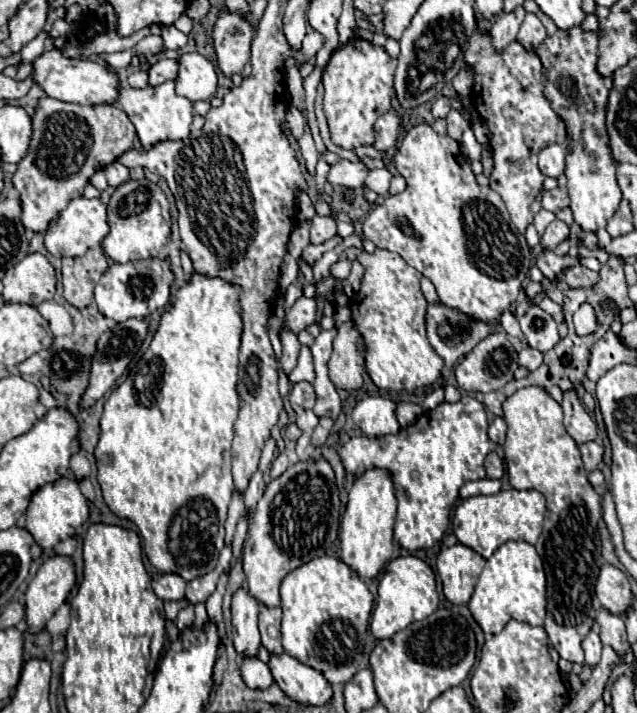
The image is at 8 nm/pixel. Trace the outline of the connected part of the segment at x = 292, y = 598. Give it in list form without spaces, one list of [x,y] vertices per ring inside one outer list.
[[[318,557],[294,569],[282,579],[280,599],[282,645],[288,655],[316,671],[326,671],[330,667],[348,665],[362,653],[372,611],[372,593],[340,559]]]

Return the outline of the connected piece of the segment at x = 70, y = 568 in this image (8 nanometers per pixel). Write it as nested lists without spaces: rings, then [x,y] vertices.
[[[68,555],[46,559],[26,589],[26,615],[30,631],[42,631],[46,621],[66,601],[76,585],[76,565]]]

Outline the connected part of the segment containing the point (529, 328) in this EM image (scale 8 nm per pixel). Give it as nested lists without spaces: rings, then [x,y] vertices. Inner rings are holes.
[[[532,305],[528,309],[528,313],[524,317],[520,317],[518,321],[520,321],[522,333],[532,349],[546,353],[560,341],[554,319],[548,313],[544,313],[538,305]]]

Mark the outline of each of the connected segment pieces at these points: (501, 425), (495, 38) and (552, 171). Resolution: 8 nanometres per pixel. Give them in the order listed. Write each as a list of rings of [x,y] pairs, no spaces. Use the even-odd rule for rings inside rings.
[[[496,417],[492,423],[490,423],[490,429],[488,429],[488,435],[494,443],[498,445],[504,445],[504,439],[506,439],[506,423],[502,417]]]
[[[516,7],[512,13],[506,13],[506,15],[500,15],[498,21],[494,21],[492,29],[490,29],[490,39],[492,39],[492,45],[496,51],[502,51],[506,49],[510,43],[516,41],[516,35],[520,31],[520,25],[524,21],[524,9],[522,7]]]
[[[558,143],[544,147],[538,159],[538,167],[546,177],[560,177],[566,171],[566,149],[562,149]]]

